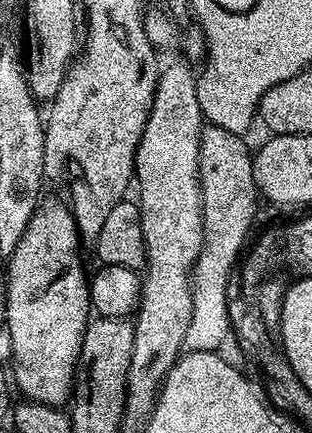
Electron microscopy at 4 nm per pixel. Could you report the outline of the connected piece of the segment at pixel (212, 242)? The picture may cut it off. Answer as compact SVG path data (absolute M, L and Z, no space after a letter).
M207 125L202 132L198 159L202 183L202 250L190 274L191 320L183 340L187 351L221 351L222 341L230 334L230 310L226 307L230 269L234 261L236 266L247 245L246 233L254 222L254 209L260 203L258 187L254 184L252 150L246 147L244 139L242 134L233 134L222 126Z

